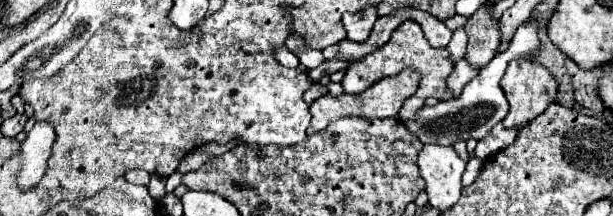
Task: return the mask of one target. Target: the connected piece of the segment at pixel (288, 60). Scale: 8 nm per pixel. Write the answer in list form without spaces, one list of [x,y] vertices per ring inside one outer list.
[[[286,46],[276,47],[274,50],[276,60],[283,66],[291,69],[296,69],[300,64],[299,59]]]

